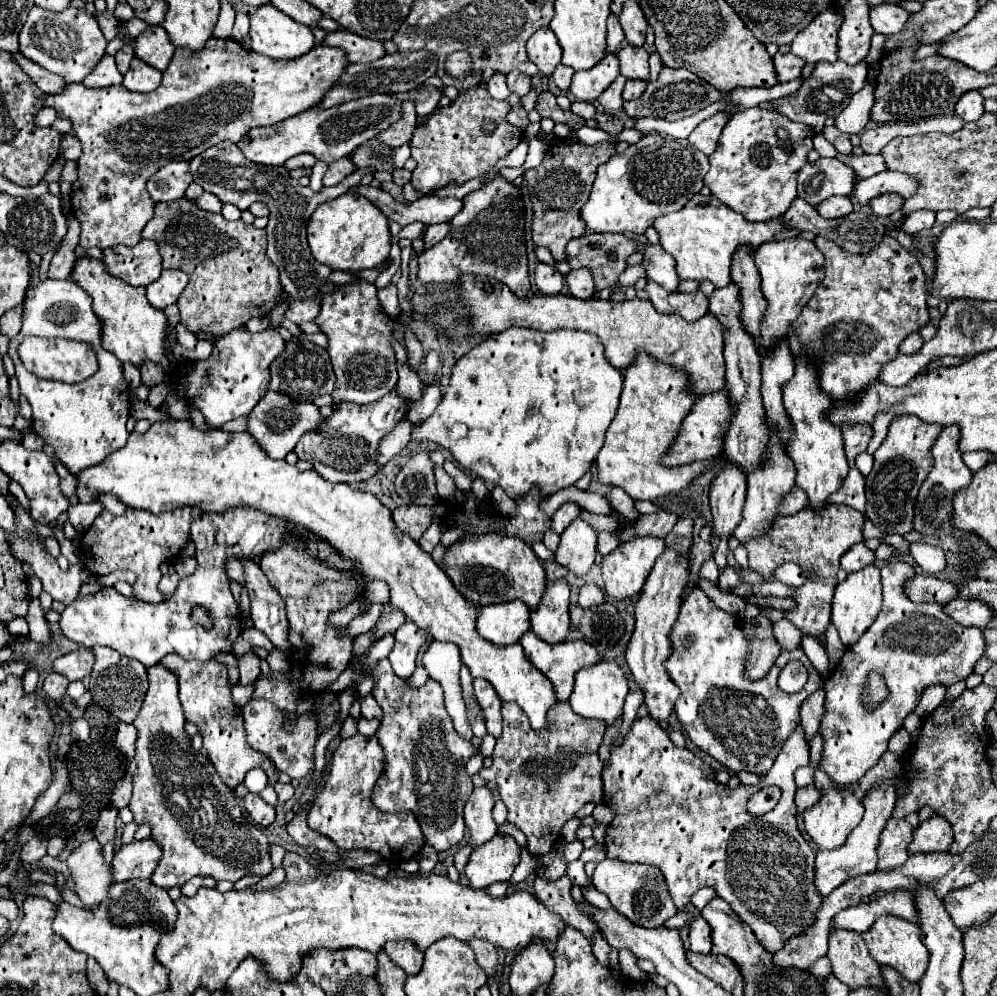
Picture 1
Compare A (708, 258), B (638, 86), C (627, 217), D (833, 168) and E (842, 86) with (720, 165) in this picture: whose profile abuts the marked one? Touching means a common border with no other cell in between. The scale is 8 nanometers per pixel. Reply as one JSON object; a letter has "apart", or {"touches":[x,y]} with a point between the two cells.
{"A":{"touches":[741,213]},"B":"apart","C":{"touches":[707,171]},"D":{"touches":[797,177]},"E":{"touches":[793,121]}}

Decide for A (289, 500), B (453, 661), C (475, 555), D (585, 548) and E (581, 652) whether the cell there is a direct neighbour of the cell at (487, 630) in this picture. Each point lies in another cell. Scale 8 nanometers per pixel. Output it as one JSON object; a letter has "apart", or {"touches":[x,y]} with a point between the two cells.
{"A":{"touches":[487,639]},"B":"apart","C":{"touches":[508,601]},"D":"apart","E":{"touches":[523,633]}}

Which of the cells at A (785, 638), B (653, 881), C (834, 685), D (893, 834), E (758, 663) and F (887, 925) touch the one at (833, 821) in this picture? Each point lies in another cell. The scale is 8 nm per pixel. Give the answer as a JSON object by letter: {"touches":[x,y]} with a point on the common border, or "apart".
{"A":"apart","B":"apart","C":{"touches":[830,776]},"D":"apart","E":"apart","F":"apart"}

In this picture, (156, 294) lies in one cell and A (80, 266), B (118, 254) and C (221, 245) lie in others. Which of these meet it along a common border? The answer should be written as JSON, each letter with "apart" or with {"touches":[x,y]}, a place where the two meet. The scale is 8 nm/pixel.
{"A":{"touches":[148,301]},"B":{"touches":[155,279]},"C":{"touches":[184,273]}}

